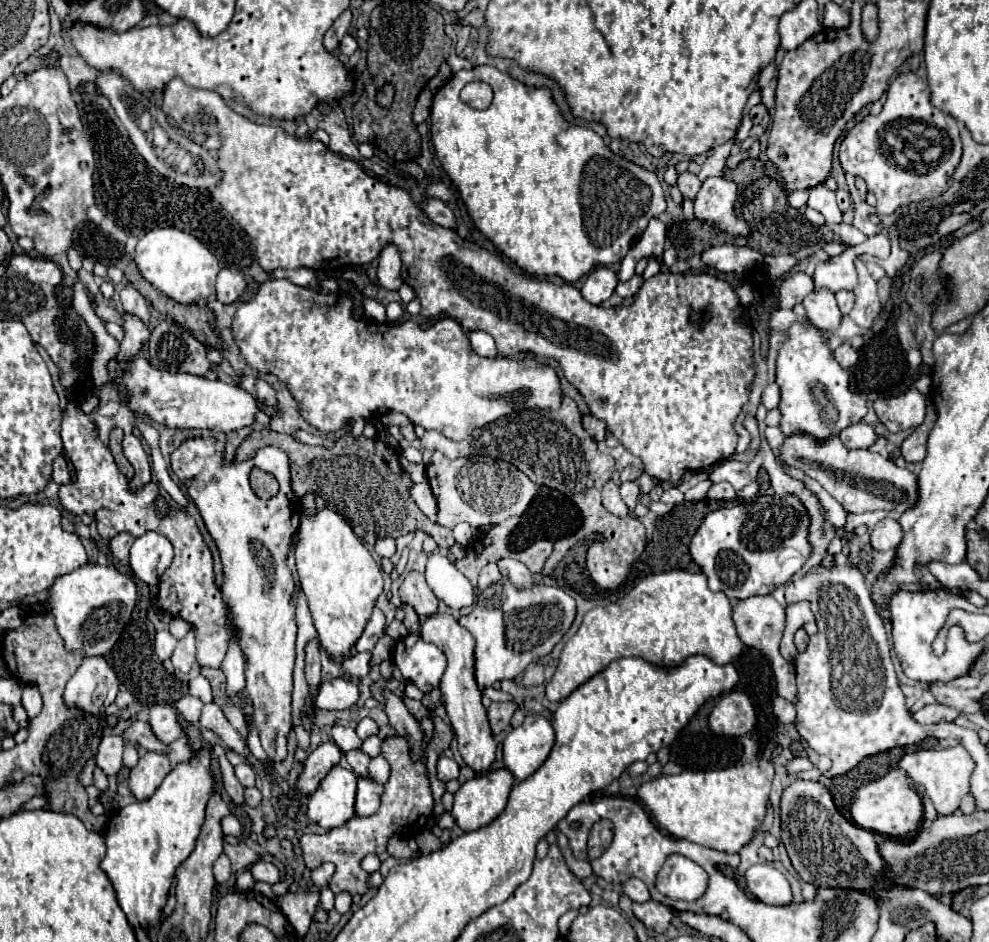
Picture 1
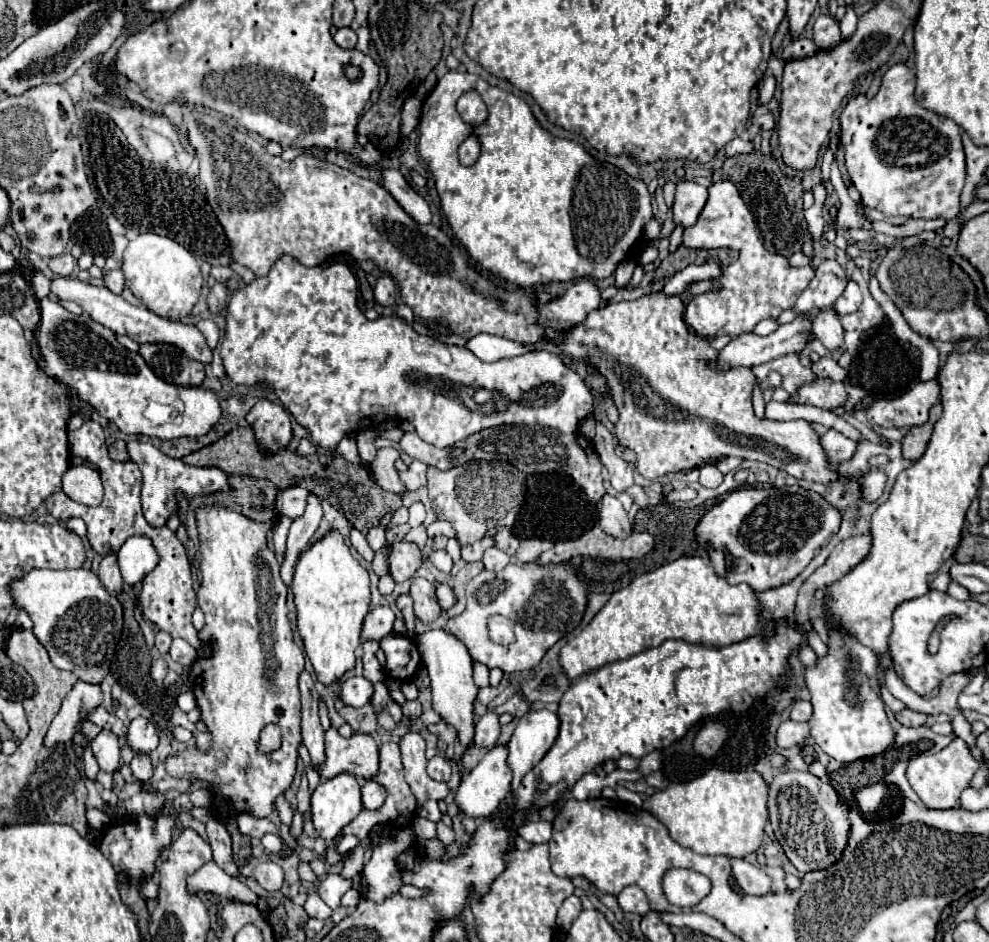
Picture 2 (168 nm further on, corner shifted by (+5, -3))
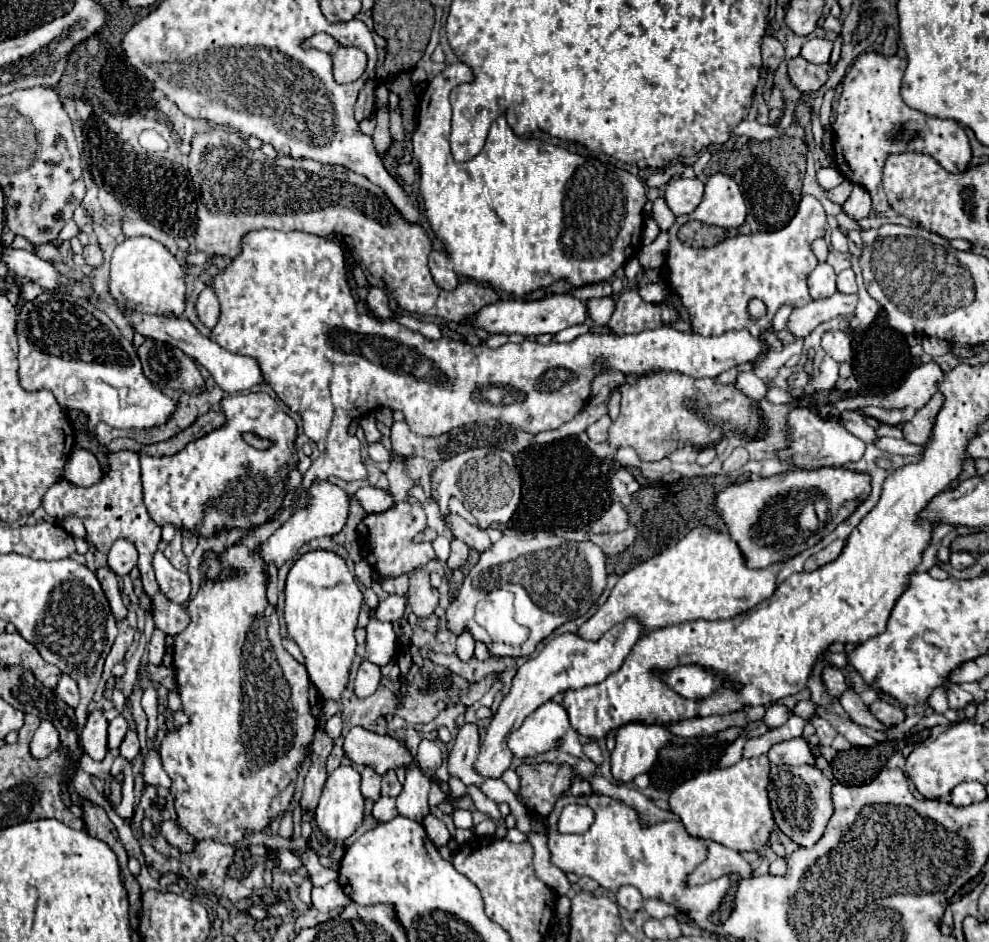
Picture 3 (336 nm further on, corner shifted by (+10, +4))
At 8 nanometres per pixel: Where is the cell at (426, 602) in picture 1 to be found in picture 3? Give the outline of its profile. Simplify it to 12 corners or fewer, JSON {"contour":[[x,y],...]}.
{"contour":[[428,572],[410,574],[408,604],[418,618],[438,606]]}

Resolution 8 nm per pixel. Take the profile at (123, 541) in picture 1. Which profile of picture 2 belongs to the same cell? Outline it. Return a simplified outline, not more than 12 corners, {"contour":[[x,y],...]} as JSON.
{"contour":[[111,551],[103,557],[99,579],[117,595],[123,579],[117,565],[117,553]]}

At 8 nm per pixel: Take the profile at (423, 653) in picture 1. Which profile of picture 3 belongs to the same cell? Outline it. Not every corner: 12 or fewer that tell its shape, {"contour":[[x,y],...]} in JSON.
{"contour":[[370,610],[366,626],[368,660],[384,666],[398,656],[392,624]]}

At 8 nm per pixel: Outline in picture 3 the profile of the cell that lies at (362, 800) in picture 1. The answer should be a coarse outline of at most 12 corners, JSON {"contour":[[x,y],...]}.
{"contour":[[364,766],[362,794],[376,802],[382,778],[370,766]]}

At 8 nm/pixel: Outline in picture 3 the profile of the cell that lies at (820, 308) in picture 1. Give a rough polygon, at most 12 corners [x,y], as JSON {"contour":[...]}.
{"contour":[[826,332],[822,348],[838,364],[852,360],[846,332]]}

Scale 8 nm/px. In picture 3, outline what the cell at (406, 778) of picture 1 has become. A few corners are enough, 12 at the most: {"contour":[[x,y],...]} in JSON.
{"contour":[[390,770],[382,778],[382,796],[398,796],[402,784]]}

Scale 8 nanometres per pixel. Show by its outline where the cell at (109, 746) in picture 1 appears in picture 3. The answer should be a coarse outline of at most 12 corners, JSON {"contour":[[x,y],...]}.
{"contour":[[100,710],[88,714],[80,744],[94,760],[108,752],[108,720]]}

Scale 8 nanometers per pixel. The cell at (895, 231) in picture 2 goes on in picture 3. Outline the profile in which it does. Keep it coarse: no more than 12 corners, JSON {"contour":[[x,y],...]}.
{"contour":[[856,184],[842,204],[854,220],[868,216],[868,192]]}

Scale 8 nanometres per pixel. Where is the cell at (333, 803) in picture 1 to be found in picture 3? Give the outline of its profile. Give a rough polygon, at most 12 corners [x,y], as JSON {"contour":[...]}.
{"contour":[[338,766],[326,780],[316,822],[336,842],[364,820],[360,774]]}

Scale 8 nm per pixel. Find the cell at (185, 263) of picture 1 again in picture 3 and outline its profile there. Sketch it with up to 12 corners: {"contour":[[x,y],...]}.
{"contour":[[134,236],[110,260],[124,310],[180,316],[184,268],[160,242]]}

